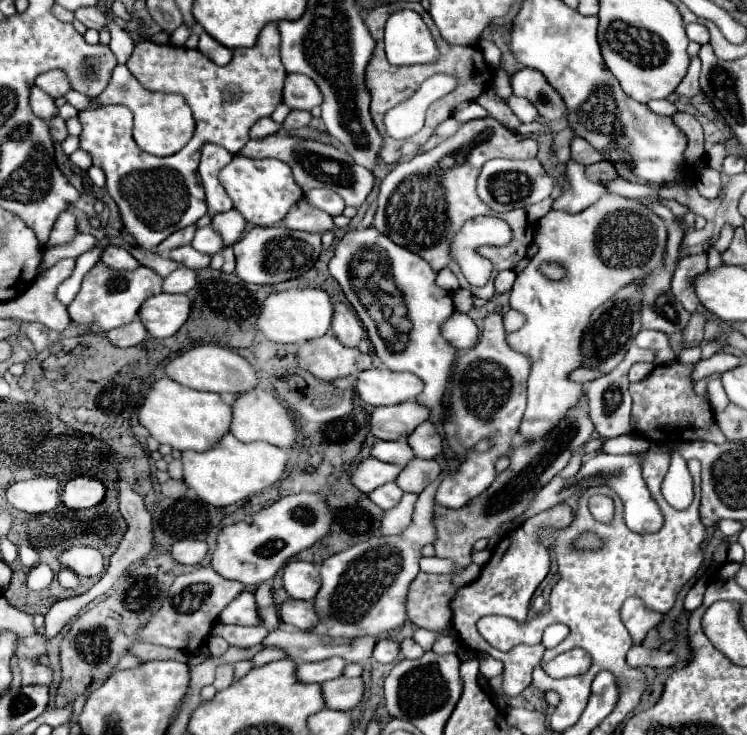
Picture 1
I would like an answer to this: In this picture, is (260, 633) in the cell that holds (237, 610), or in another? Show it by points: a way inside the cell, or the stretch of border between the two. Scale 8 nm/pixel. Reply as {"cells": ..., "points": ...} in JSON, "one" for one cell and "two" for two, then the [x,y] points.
{"cells":"two","points":[[218,621],[223,624],[234,624],[243,626],[261,624]]}

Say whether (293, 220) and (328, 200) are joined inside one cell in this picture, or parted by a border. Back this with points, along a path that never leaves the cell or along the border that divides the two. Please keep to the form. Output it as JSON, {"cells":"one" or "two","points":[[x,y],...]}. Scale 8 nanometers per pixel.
{"cells":"two","points":[[304,198],[307,199],[307,202],[312,207],[315,207],[320,211],[325,211],[326,213],[328,213],[328,215],[331,215],[333,218]]}

